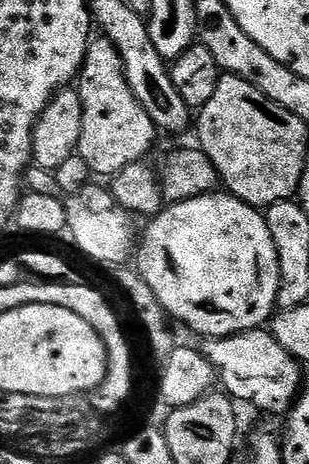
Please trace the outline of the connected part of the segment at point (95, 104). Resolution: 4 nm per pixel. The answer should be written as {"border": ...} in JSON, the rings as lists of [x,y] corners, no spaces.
{"border":[[[97,37],[85,54],[85,64],[79,76],[79,94],[83,105],[83,133],[79,137],[77,154],[87,161],[94,176],[112,177],[133,163],[140,163],[159,138],[157,126],[147,117],[147,109],[139,105],[125,76],[123,61],[111,40]]]}

